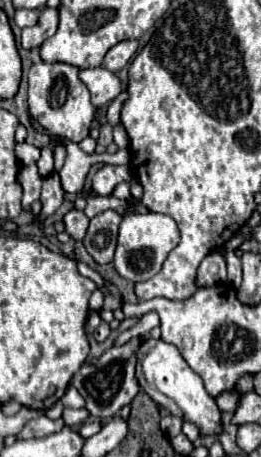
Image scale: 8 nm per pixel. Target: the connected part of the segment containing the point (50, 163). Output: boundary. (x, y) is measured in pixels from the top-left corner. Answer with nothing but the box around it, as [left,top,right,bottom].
[38,143,56,177]

